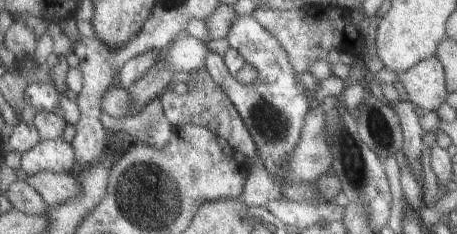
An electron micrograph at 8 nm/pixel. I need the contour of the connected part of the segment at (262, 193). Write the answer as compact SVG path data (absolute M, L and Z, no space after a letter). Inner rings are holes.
M258 153L254 158L249 158L253 162L249 169L248 178L243 186L243 193L240 199L250 208L262 206L266 201L287 199L280 191L276 181L266 171Z

